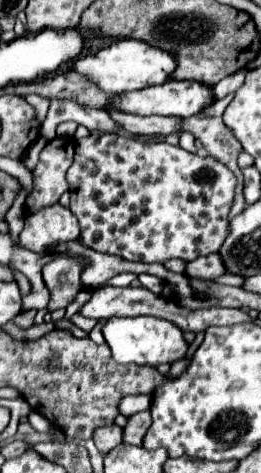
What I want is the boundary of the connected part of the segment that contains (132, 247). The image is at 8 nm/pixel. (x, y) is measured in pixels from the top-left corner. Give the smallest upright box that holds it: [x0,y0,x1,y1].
[68,134,238,262]

